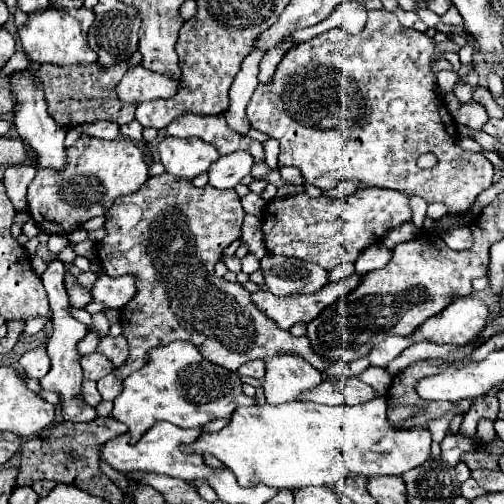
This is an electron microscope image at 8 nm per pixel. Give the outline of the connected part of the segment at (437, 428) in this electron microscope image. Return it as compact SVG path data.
M445 413L443 417L429 421L427 429L431 431L431 435L433 435L433 441L437 441L437 443L441 443L441 441L443 441L443 437L445 437L445 431L449 429L449 421L451 421L451 419L453 419L453 413Z

